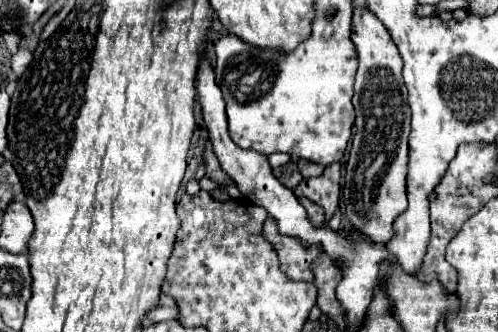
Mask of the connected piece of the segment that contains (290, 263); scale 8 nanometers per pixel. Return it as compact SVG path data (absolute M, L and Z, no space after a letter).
M272 218L266 219L264 224L264 238L268 238L282 262L282 270L292 276L294 280L304 280L312 282L312 272L310 264L314 258L320 256L320 248L304 248L298 240L284 240L282 234L278 234L276 222Z

